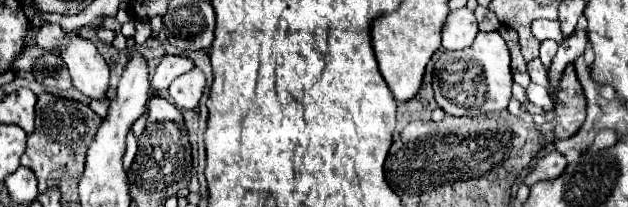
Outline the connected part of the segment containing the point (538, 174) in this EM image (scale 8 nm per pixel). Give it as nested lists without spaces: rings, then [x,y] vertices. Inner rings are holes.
[[[554,150],[532,168],[532,172],[524,178],[524,184],[532,186],[540,180],[554,180],[564,172],[564,168],[566,168],[566,158]]]

